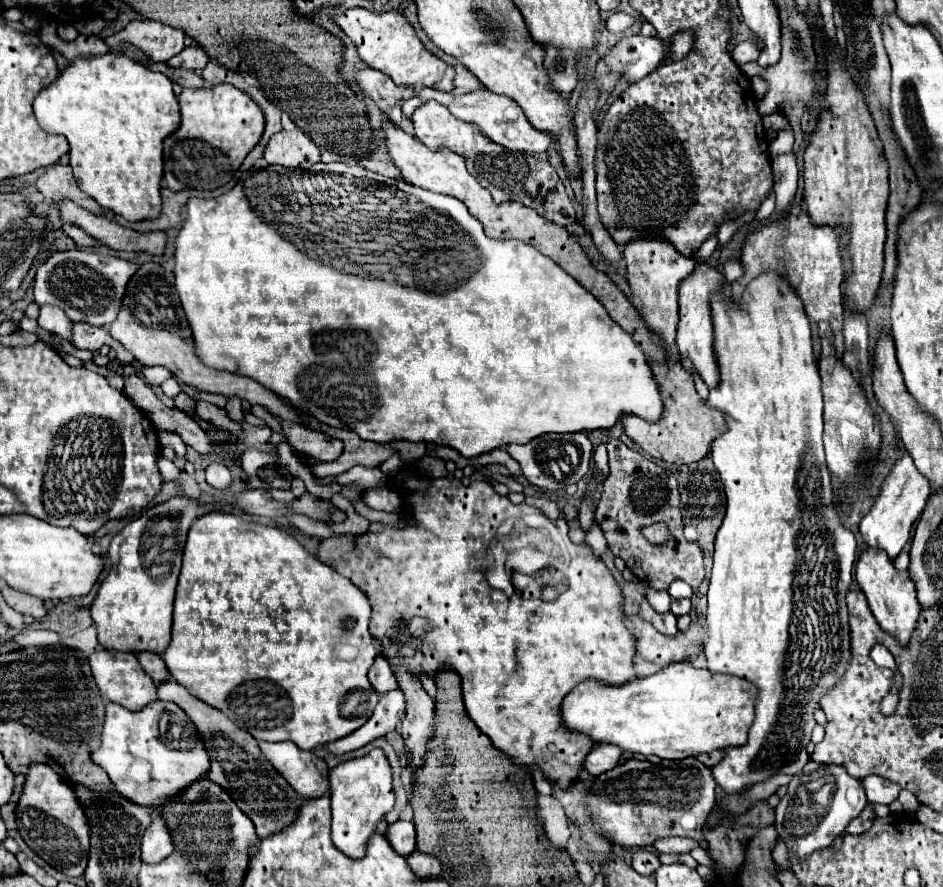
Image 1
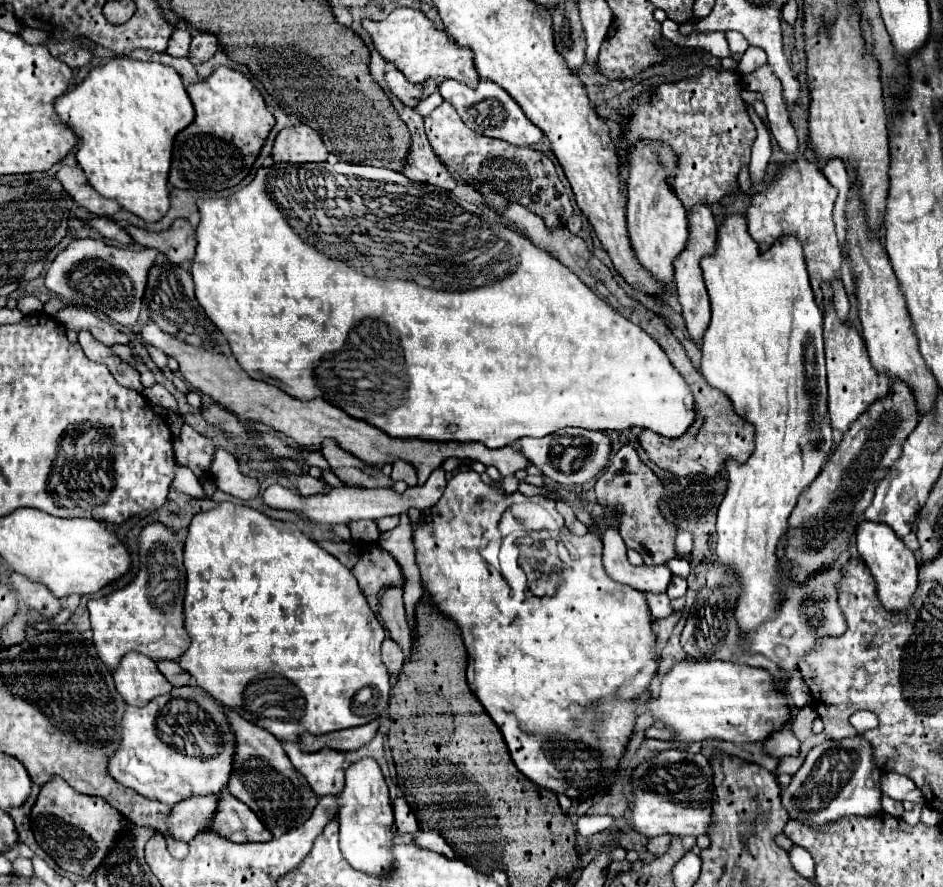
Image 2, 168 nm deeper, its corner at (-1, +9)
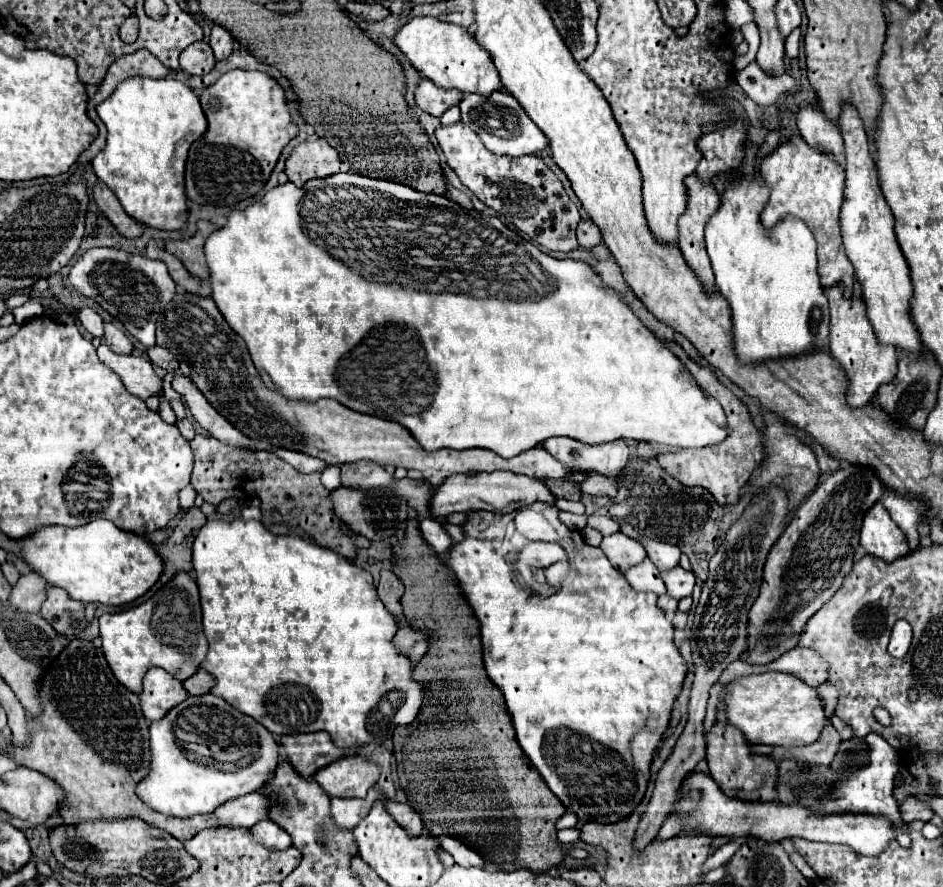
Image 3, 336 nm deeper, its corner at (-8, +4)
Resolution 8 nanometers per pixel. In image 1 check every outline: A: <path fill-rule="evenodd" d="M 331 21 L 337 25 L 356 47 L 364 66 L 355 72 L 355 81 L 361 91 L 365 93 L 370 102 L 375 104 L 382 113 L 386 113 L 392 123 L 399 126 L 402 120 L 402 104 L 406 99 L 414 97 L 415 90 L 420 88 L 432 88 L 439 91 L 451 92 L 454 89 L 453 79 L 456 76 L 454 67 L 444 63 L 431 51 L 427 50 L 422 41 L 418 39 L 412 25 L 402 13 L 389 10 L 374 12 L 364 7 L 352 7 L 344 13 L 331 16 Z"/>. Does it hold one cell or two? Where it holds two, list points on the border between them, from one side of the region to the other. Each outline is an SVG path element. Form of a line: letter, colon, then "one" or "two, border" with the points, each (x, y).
A: two, border (364, 66), (368, 65), (371, 68), (385, 72), (398, 85), (408, 85), (416, 88)

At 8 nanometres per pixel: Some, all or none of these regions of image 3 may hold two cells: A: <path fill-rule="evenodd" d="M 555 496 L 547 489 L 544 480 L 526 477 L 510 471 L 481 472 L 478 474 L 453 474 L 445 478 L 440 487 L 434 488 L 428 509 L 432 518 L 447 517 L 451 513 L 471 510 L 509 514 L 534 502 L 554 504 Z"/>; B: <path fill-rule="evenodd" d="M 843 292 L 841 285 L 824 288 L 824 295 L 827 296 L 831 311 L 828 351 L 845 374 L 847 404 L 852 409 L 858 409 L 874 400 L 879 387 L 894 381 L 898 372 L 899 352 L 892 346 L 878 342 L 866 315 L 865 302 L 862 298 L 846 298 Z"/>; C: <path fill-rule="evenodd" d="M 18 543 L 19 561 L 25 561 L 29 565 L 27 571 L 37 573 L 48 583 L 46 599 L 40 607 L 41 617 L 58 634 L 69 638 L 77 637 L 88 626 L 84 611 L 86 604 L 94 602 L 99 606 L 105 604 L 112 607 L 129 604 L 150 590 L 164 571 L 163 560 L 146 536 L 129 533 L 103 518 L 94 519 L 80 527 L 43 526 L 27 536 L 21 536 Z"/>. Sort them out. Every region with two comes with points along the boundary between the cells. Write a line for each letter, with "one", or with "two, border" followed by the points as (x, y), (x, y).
A: one
B: one
C: two, border (48, 585), (51, 584), (62, 588), (72, 598), (80, 600), (85, 604)

